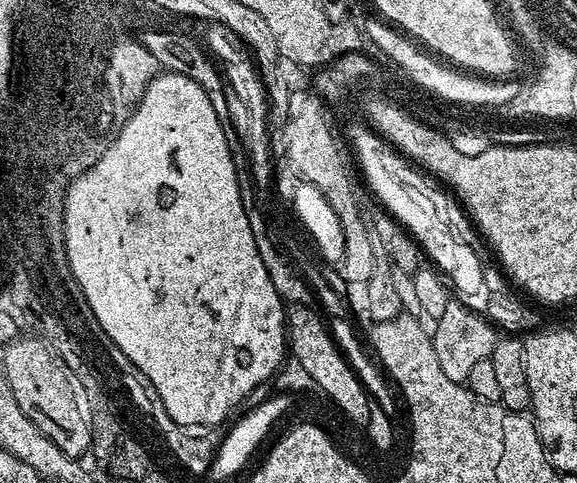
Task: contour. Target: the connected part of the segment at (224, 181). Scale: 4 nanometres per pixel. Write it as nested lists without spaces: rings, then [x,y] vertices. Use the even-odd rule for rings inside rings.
[[[166,71],[156,76],[150,82],[150,85],[146,88],[146,93],[142,97],[142,101],[138,104],[138,108],[131,114],[129,121],[118,130],[104,156],[87,173],[80,173],[73,183],[70,184],[69,189],[66,190],[66,209],[62,213],[62,230],[66,232],[66,249],[68,261],[71,265],[71,273],[76,279],[76,283],[82,288],[86,296],[87,305],[95,312],[96,319],[100,319],[100,326],[104,327],[104,331],[108,331],[108,339],[112,339],[112,343],[116,347],[120,347],[120,351],[124,351],[124,355],[128,355],[128,359],[132,359],[132,363],[137,369],[144,371],[144,375],[151,381],[151,385],[159,393],[160,400],[164,403],[164,411],[168,411],[168,415],[180,427],[190,427],[186,425],[214,425],[210,427],[218,427],[218,424],[229,415],[230,409],[236,408],[257,385],[264,384],[266,380],[269,382],[283,368],[284,362],[288,357],[288,334],[286,331],[286,312],[288,309],[281,295],[277,293],[276,288],[272,285],[272,279],[269,278],[268,271],[265,270],[264,262],[260,257],[260,252],[257,250],[256,239],[253,238],[252,227],[249,226],[248,215],[245,214],[244,204],[241,202],[241,191],[237,185],[236,167],[233,166],[233,155],[229,151],[228,139],[224,130],[222,130],[221,121],[217,117],[216,111],[213,110],[212,103],[209,101],[203,86],[197,85],[192,78],[184,74]]]

